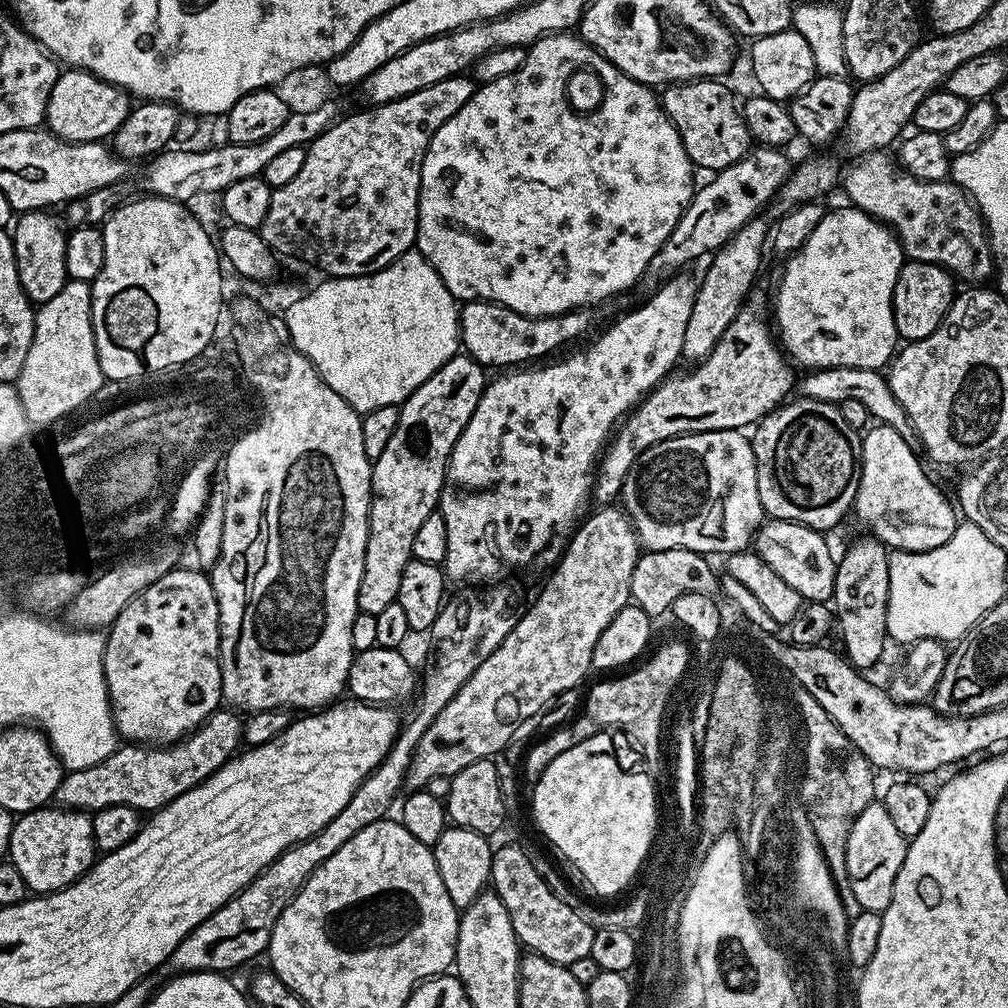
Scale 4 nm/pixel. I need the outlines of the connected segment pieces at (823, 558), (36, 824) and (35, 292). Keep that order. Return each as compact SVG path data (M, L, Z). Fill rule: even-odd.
M765 519L754 537L754 550L790 586L790 590L798 590L801 601L831 601L836 577L837 557L832 557L832 548L823 540L821 533L804 524L796 524L792 520Z
M45 806L15 817L8 856L36 894L61 892L80 879L98 859L92 817L71 808Z
M48 210L25 212L15 221L16 232L11 233L18 266L18 282L22 282L22 290L36 306L50 302L50 298L54 298L54 294L58 294L58 290L62 290L69 279L66 270L68 237L65 229L60 229L61 221L56 221L52 214Z

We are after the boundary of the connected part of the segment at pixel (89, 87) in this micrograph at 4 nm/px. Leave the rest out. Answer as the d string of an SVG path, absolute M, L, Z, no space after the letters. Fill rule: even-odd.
M69 67L61 71L58 82L54 82L54 90L50 90L46 128L59 140L69 140L71 144L104 142L115 136L133 107L133 101L124 89L99 80L82 68Z

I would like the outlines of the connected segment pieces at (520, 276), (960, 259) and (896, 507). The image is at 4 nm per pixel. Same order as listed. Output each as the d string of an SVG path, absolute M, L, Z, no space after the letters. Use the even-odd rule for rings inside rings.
M551 32L529 44L524 52L524 61L518 70L506 74L497 80L481 83L476 92L434 134L422 162L420 175L420 205L416 223L415 251L424 255L424 260L434 266L438 278L450 290L457 301L489 300L506 306L518 314L527 316L557 316L563 312L573 312L576 308L591 309L592 304L600 304L627 288L641 283L646 266L654 254L670 238L670 230L678 226L678 218L692 200L692 194L698 180L692 177L694 165L682 146L682 138L665 114L660 104L660 96L649 85L630 78L618 66L611 64L603 54L591 44L580 39L579 35L567 32ZM587 70L593 72L602 82L604 97L596 109L590 113L576 112L568 104L566 86L575 72Z
M881 150L878 152L866 152L859 157L860 168L852 168L848 173L843 173L842 188L844 184L844 192L849 196L851 207L858 208L860 211L865 212L867 216L873 216L875 220L880 221L881 224L887 224L891 227L892 231L896 233L896 237L900 240L900 245L904 247L904 255L908 260L917 260L918 262L930 262L931 264L941 264L941 266L948 272L951 272L957 281L963 282L968 286L980 286L988 279L993 279L994 276L994 257L992 255L992 245L988 239L988 229L984 226L984 219L980 217L980 211L976 209L976 205L972 203L972 199L962 191L957 184L951 183L948 180L939 180L938 182L926 182L914 178L903 167L898 166L895 159L892 160L888 157L887 151Z
M877 423L863 433L860 445L862 466L854 516L857 516L862 523L868 524L869 530L872 531L869 533L889 549L902 552L925 552L950 542L958 523L958 512L953 501L951 499L948 501L940 493L939 486L924 473L924 468L920 465L920 460L916 457L912 446L909 441L902 438L902 434L898 434L898 430L894 430L888 424Z

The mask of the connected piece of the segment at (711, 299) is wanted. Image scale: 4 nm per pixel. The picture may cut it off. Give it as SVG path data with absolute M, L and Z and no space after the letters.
M764 218L746 222L746 226L735 232L707 261L708 269L705 270L704 277L699 277L696 286L694 310L690 310L690 318L686 322L686 338L680 351L685 361L705 360L710 350L714 350L718 338L722 338L726 326L734 322L734 318L746 303L746 297L755 289L752 287L755 286L756 275L760 272L760 255L764 248L766 252L769 236L770 224L767 224Z

